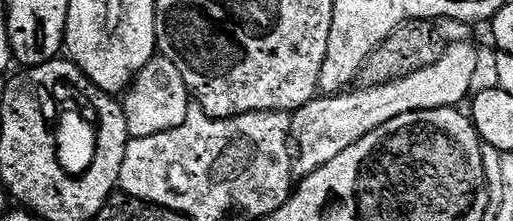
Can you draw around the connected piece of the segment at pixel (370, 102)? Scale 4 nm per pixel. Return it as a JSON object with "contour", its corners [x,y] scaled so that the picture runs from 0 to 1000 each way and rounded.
{"contour":[[[916,190],[871,195],[860,262],[842,299],[827,299],[776,362],[706,389],[700,416],[669,407],[657,425],[628,425],[583,489],[565,552],[569,652],[577,674],[569,724],[575,801],[600,796],[624,751],[647,733],[655,697],[671,697],[671,679],[702,643],[710,606],[749,570],[749,552],[764,552],[764,534],[780,516],[899,475],[899,452],[918,430],[926,335],[932,217],[920,204]]]}

